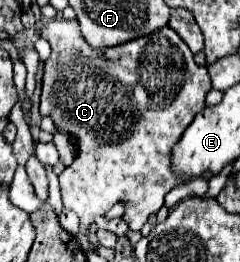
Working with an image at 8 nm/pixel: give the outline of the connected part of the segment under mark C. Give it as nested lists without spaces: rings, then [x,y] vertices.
[[[51,19],[43,25],[41,37],[51,45],[51,57],[45,59],[43,67],[41,115],[53,117],[55,127],[61,133],[71,135],[77,143],[75,163],[59,175],[59,184],[63,205],[81,219],[81,229],[77,233],[79,243],[89,243],[85,231],[91,227],[95,215],[105,215],[119,201],[128,203],[129,229],[140,231],[148,218],[163,207],[163,197],[173,187],[185,183],[171,173],[171,147],[181,139],[193,117],[205,107],[205,95],[211,89],[207,69],[193,61],[189,47],[171,27],[163,27],[155,33],[127,41],[121,47],[103,51],[93,49],[83,39],[77,19]]]

